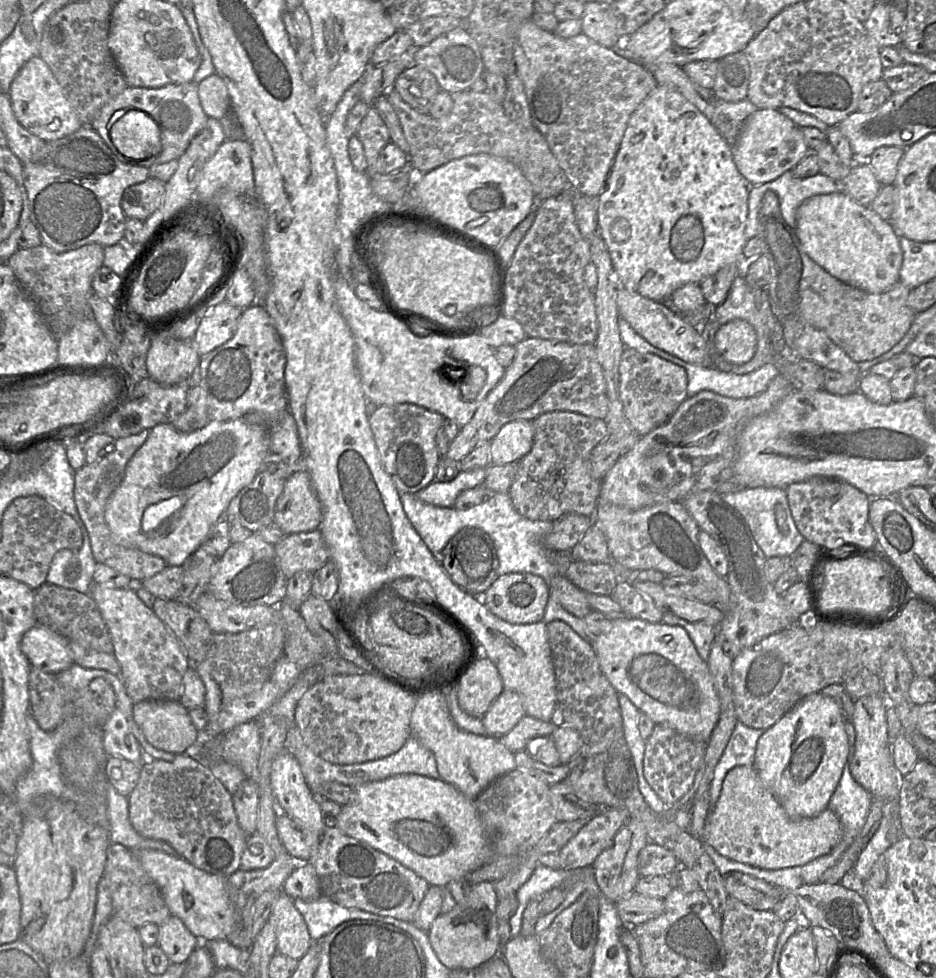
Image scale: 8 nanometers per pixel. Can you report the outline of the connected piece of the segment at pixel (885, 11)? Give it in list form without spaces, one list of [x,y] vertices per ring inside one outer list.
[[[877,3],[863,25],[879,48],[902,45],[906,12],[888,3]]]

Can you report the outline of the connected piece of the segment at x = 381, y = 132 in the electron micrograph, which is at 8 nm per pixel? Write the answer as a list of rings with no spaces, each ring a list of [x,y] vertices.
[[[371,106],[358,127],[356,134],[361,141],[366,159],[365,174],[370,178],[377,172],[377,160],[382,149],[390,142],[389,130],[374,108]]]

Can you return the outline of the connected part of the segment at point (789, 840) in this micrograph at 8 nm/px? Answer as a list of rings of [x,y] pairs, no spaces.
[[[737,766],[724,780],[720,798],[707,818],[701,839],[731,860],[776,870],[802,866],[828,854],[841,837],[840,820],[830,808],[813,818],[793,819],[764,786],[754,766]]]

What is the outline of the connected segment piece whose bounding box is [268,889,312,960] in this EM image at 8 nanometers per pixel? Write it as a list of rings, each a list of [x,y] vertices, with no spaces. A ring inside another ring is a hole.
[[[281,889],[268,920],[276,934],[277,952],[295,960],[301,959],[307,953],[312,939],[293,899]]]

